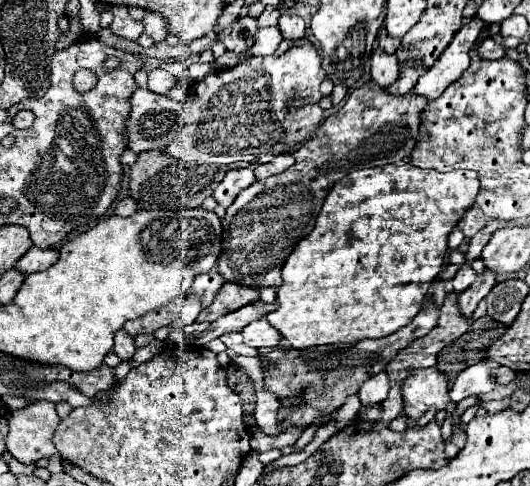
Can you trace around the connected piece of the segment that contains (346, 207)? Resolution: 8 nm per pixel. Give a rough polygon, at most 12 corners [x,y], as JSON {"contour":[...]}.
{"contour":[[471,169],[351,171],[281,269],[293,349],[409,325]]}

